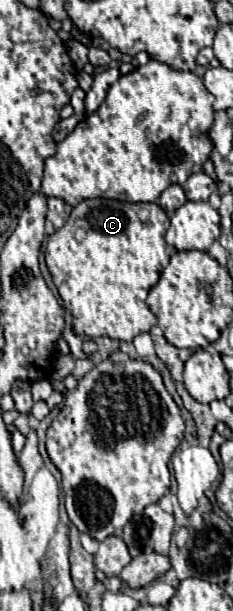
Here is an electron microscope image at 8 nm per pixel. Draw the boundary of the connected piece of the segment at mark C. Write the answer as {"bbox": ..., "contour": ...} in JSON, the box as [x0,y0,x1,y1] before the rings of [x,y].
{"bbox":[46,199,174,341],"contour":[[[86,199],[78,203],[62,229],[50,235],[46,245],[46,265],[66,307],[74,315],[74,333],[88,337],[110,337],[132,341],[136,335],[156,325],[156,315],[146,305],[148,291],[158,283],[162,269],[168,265],[174,247],[164,241],[170,219],[158,203],[124,203],[114,199]]]}

